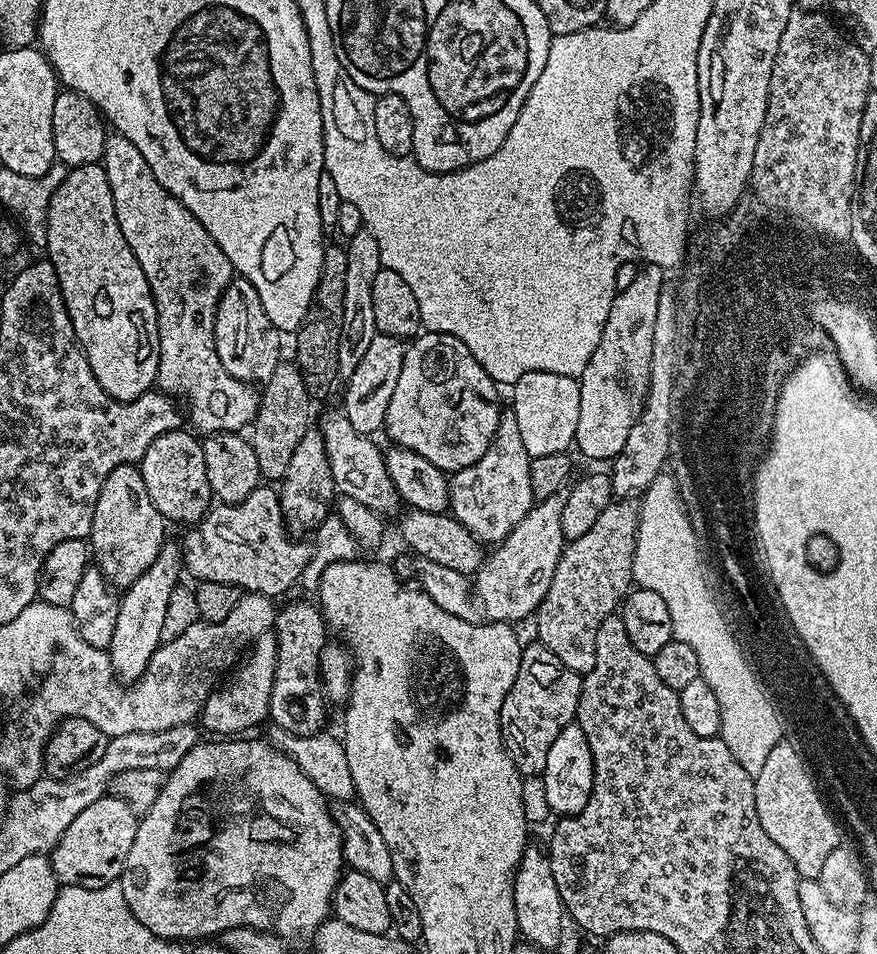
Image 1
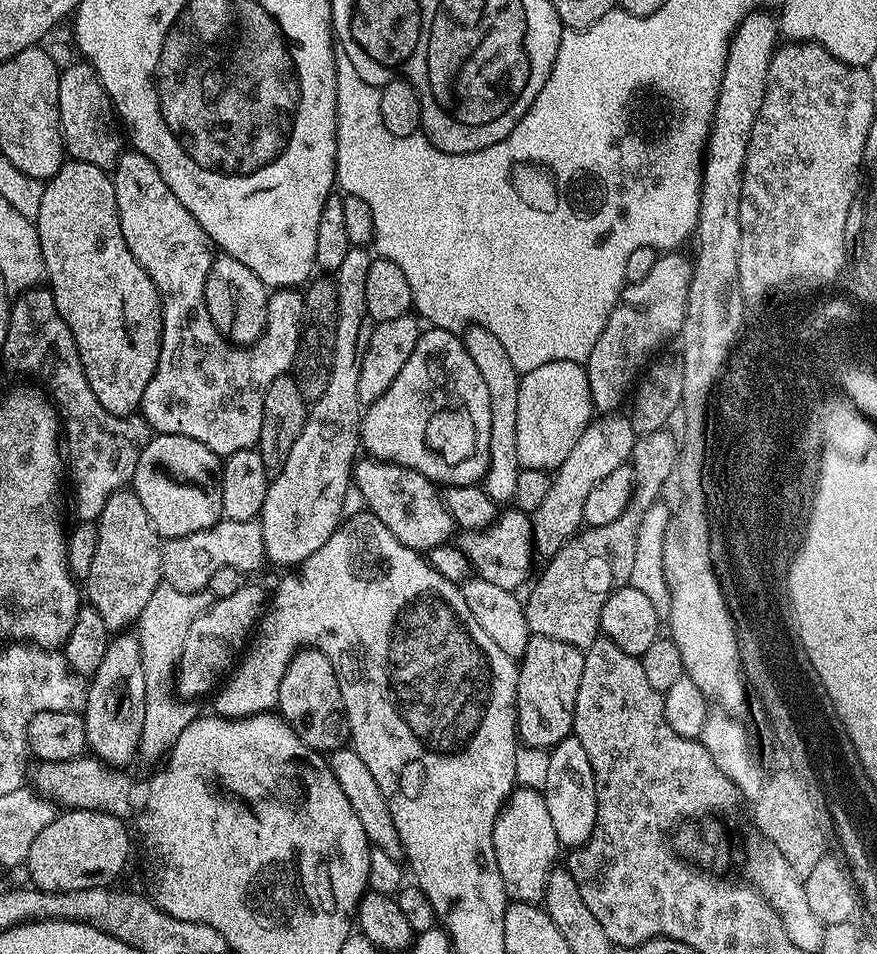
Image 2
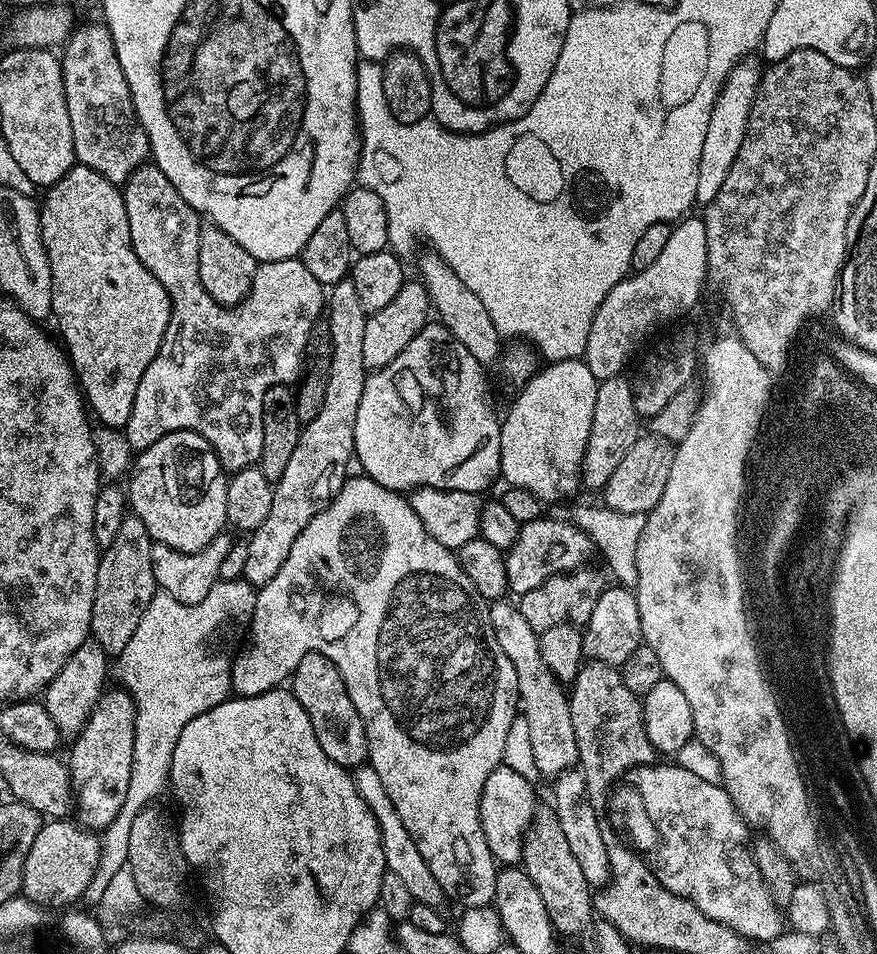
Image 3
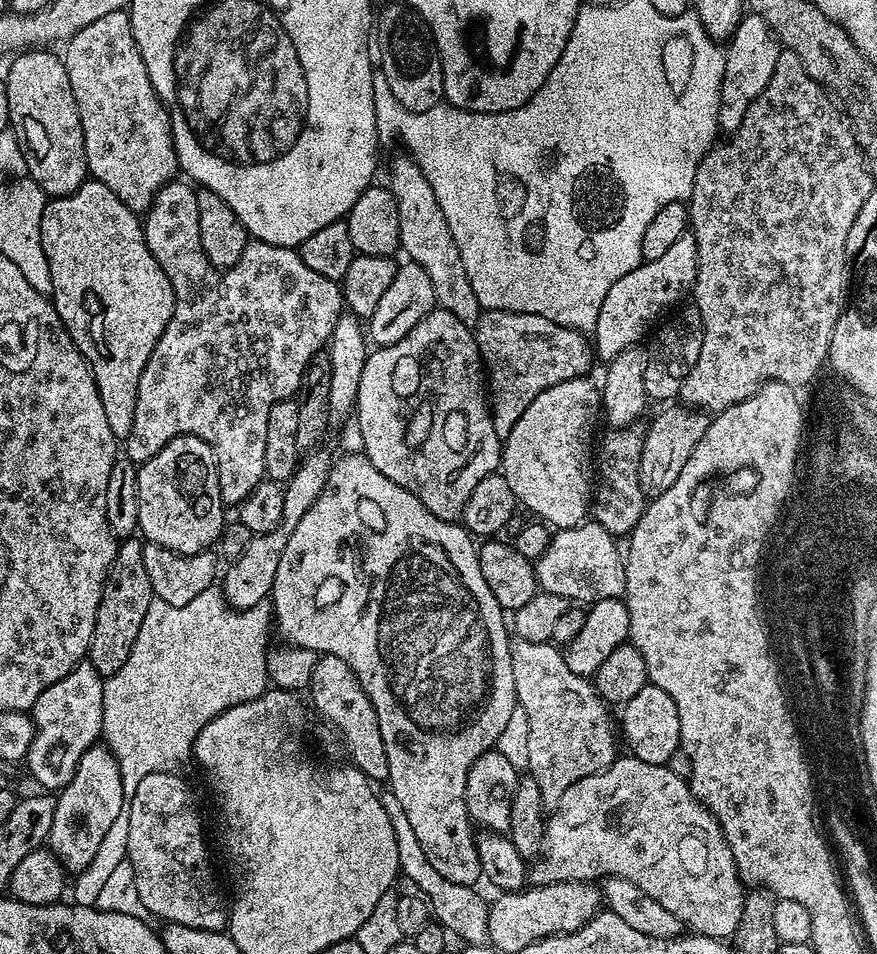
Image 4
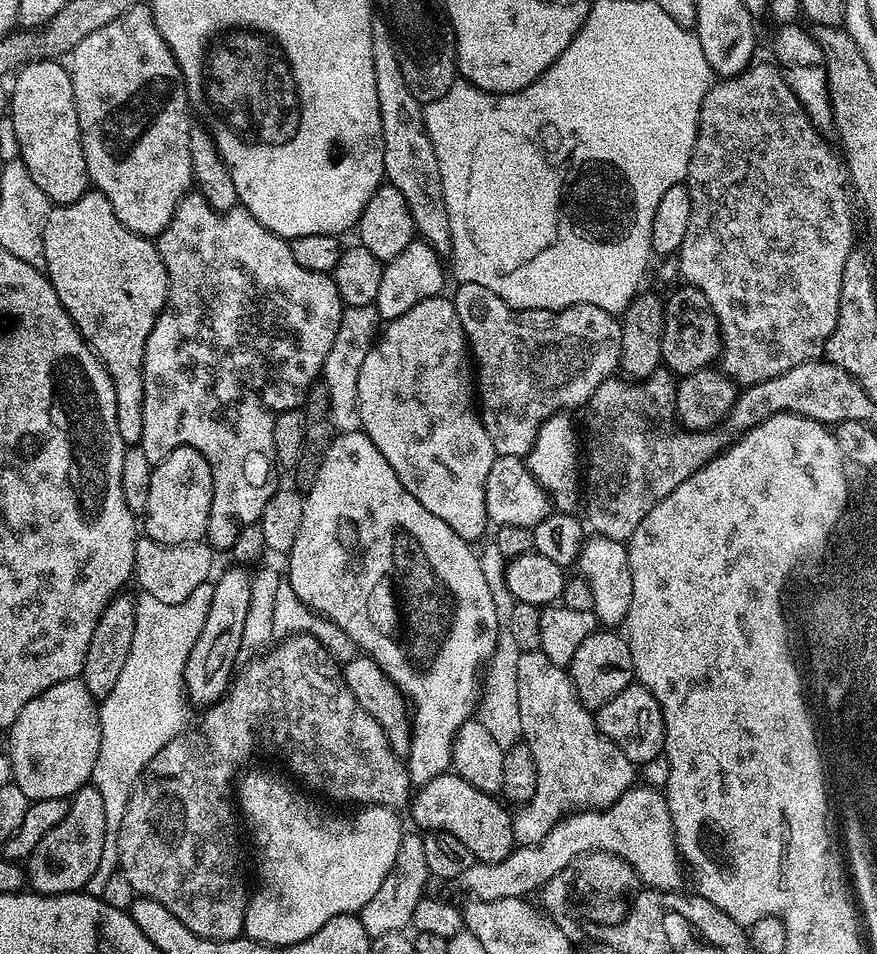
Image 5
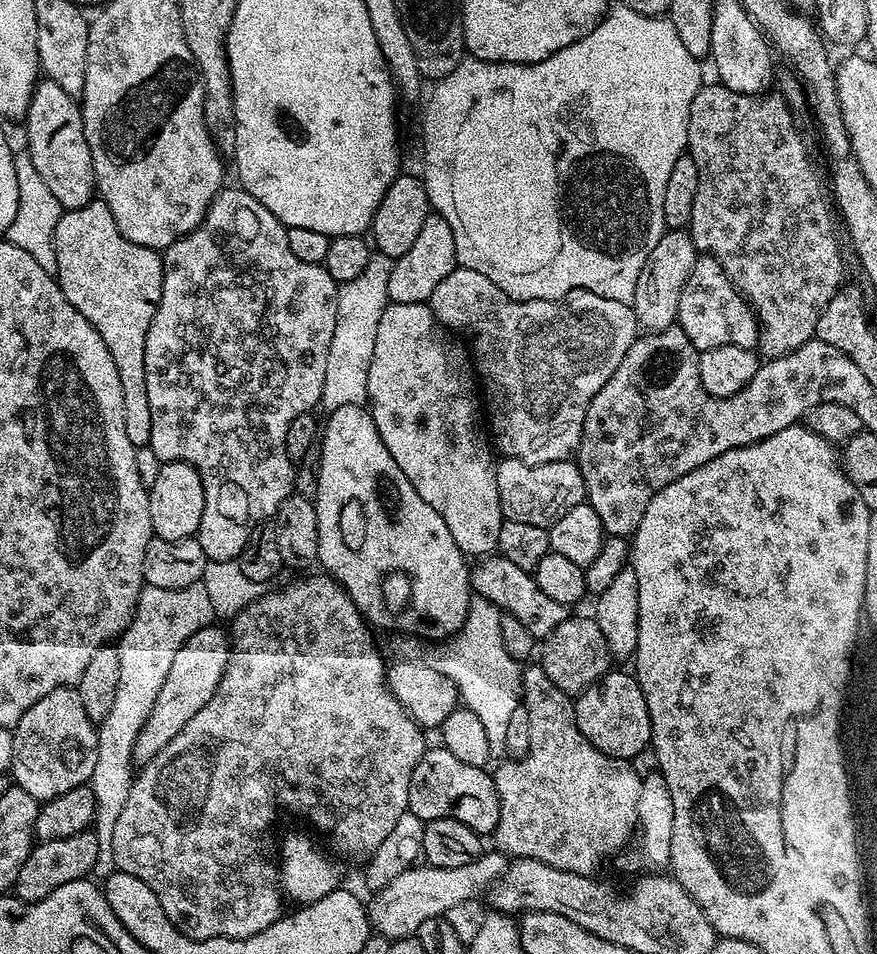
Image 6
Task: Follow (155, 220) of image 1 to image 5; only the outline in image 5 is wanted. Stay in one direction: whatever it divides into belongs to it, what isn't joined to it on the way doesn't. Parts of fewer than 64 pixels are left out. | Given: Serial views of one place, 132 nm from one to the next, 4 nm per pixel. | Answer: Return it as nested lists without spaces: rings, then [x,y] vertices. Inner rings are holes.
[[[190,190],[178,202],[174,210],[174,218],[155,237],[154,243],[168,275],[168,300],[154,322],[154,330],[150,330],[150,338],[146,338],[144,351],[144,401],[142,402],[142,438],[139,448],[153,465],[162,462],[170,450],[178,450],[178,446],[190,446],[198,450],[210,462],[212,471],[212,505],[210,506],[210,522],[208,523],[207,543],[213,549],[231,550],[238,534],[246,530],[246,526],[260,523],[260,515],[266,502],[275,494],[278,487],[276,472],[278,465],[274,454],[274,422],[280,412],[303,405],[312,385],[321,379],[326,354],[330,354],[330,346],[334,346],[334,334],[338,334],[338,322],[342,322],[345,305],[340,301],[338,286],[331,275],[326,272],[315,272],[298,266],[294,259],[292,246],[284,237],[266,230],[258,218],[254,218],[242,207],[235,207],[229,212],[218,212],[206,202],[204,195],[198,190]]]

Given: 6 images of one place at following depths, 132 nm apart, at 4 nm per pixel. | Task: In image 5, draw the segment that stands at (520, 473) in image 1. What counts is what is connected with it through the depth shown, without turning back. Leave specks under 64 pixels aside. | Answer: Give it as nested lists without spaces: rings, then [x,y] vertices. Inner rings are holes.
[[[383,19],[372,21],[372,57],[374,58],[374,86],[378,90],[378,110],[382,122],[382,138],[384,139],[384,174],[387,183],[402,190],[406,204],[410,206],[410,214],[416,223],[419,239],[425,240],[430,247],[441,254],[452,250],[452,217],[446,214],[444,201],[444,178],[438,170],[438,154],[434,154],[434,142],[430,142],[430,134],[424,121],[424,105],[410,94],[410,86],[406,86],[406,78],[402,78],[402,66],[398,62],[398,54],[392,45],[392,33],[388,31]]]

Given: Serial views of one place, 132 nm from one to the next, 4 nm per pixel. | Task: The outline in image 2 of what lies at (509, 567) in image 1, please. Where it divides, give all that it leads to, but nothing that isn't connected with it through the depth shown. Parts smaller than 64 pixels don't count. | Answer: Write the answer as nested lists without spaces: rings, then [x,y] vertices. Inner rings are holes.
[[[604,414],[586,426],[582,438],[578,438],[574,450],[570,450],[566,462],[562,462],[562,466],[552,476],[550,490],[542,501],[542,506],[531,513],[532,543],[535,551],[539,555],[541,552],[544,558],[553,556],[566,541],[581,531],[584,524],[584,503],[590,490],[594,490],[594,486],[598,486],[606,474],[614,474],[614,470],[625,467],[631,461],[637,435],[631,419],[627,415],[620,415]]]

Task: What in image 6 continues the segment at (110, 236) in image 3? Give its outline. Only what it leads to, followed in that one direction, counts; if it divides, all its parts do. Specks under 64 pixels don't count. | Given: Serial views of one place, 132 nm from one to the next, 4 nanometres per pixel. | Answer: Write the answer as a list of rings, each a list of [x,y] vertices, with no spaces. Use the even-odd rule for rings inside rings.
[[[93,198],[86,206],[61,211],[58,226],[54,226],[54,254],[54,279],[62,294],[66,294],[66,302],[70,302],[70,306],[74,306],[74,310],[78,310],[78,314],[82,314],[82,318],[86,318],[90,326],[102,334],[102,342],[106,342],[106,350],[110,350],[114,366],[118,366],[118,378],[122,382],[122,422],[126,425],[126,434],[135,448],[146,448],[150,442],[150,397],[146,394],[146,330],[150,330],[150,322],[162,298],[164,261],[161,253],[155,248],[130,242],[130,238],[118,230],[118,222],[114,222],[110,206],[106,206],[99,198]]]

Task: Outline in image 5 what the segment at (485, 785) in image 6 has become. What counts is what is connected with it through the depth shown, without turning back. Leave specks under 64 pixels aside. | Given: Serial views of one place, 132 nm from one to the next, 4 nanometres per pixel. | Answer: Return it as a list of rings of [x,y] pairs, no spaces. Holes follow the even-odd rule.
[[[449,770],[415,789],[410,800],[412,820],[418,827],[424,828],[420,830],[445,832],[458,838],[468,849],[473,861],[482,864],[502,862],[517,847],[517,842],[512,829],[513,813],[496,799],[493,793],[478,790],[478,786],[470,786],[466,778]]]

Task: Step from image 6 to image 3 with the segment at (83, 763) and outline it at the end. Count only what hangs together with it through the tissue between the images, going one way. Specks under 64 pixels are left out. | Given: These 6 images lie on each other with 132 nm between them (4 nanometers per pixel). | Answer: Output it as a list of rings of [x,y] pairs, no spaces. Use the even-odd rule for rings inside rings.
[[[89,638],[74,650],[74,654],[70,654],[66,666],[62,666],[62,670],[58,670],[56,677],[48,683],[42,693],[42,703],[50,718],[54,718],[54,726],[58,726],[61,737],[75,738],[82,726],[86,726],[100,695],[106,691],[104,679],[107,676],[110,676],[110,657],[96,640]]]

